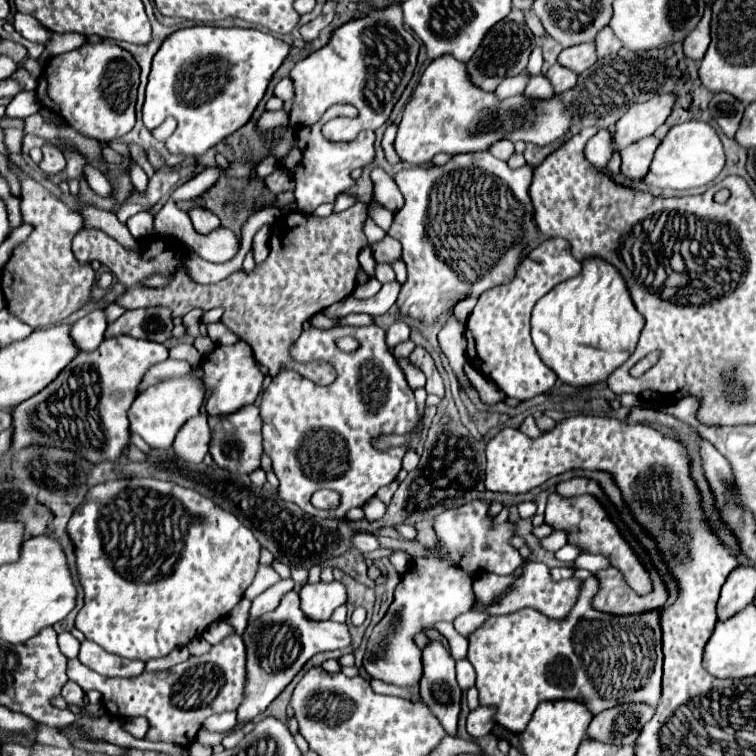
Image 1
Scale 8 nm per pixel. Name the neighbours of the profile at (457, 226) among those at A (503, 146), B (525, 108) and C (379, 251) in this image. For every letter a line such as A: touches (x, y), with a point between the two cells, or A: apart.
A: touches (495, 156)
B: touches (470, 152)
C: touches (397, 241)

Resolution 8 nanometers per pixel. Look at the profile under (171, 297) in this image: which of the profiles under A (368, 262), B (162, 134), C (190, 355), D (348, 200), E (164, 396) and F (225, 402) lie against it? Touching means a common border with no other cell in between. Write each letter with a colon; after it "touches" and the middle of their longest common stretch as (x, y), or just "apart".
A: touches (359, 254)
B: apart
C: apart
D: touches (345, 209)
E: apart
F: touches (250, 348)

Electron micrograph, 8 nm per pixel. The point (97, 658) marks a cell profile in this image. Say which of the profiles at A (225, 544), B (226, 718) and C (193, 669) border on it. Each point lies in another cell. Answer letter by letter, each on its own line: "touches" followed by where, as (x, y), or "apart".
A: touches (114, 653)
B: apart
C: touches (106, 675)

